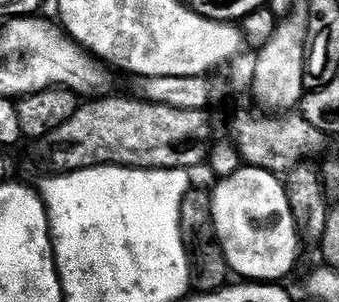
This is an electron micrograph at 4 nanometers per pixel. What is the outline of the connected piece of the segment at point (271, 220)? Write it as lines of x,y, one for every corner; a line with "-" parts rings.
244,164
228,177
218,178
215,189
210,190
211,218
215,224
215,236
227,260
227,268
232,274
240,273
240,278
251,283
279,283
282,277
291,273
297,253
301,250
299,233
295,230
295,220
289,207
286,184
276,174
258,169
256,165

